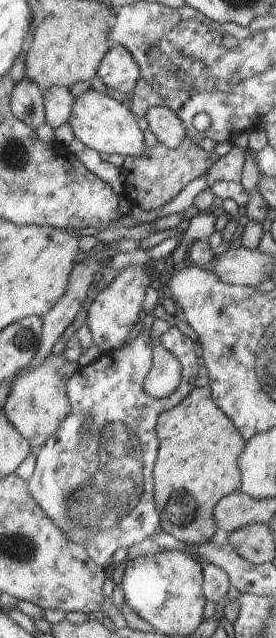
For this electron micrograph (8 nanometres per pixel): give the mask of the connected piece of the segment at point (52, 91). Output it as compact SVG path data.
M51 87L41 91L46 122L52 128L57 128L68 122L68 118L76 99L67 87Z

